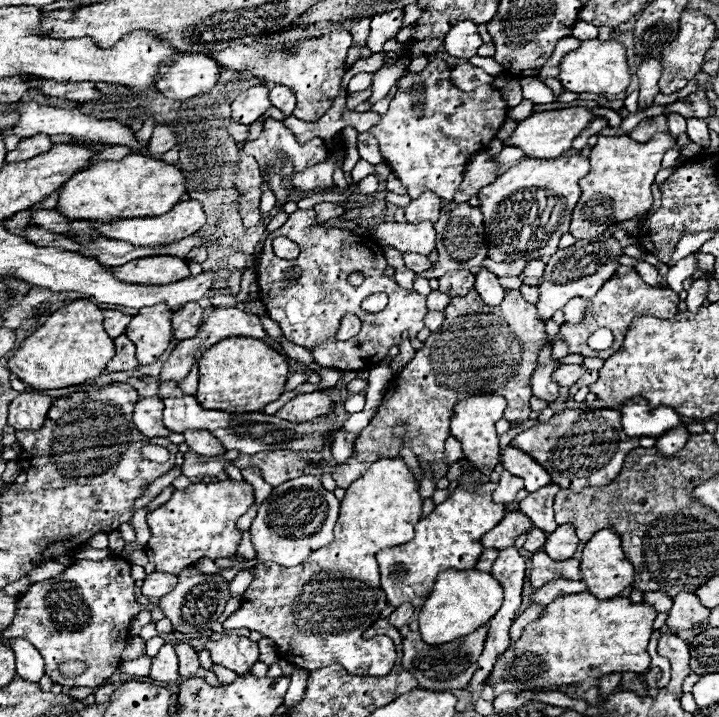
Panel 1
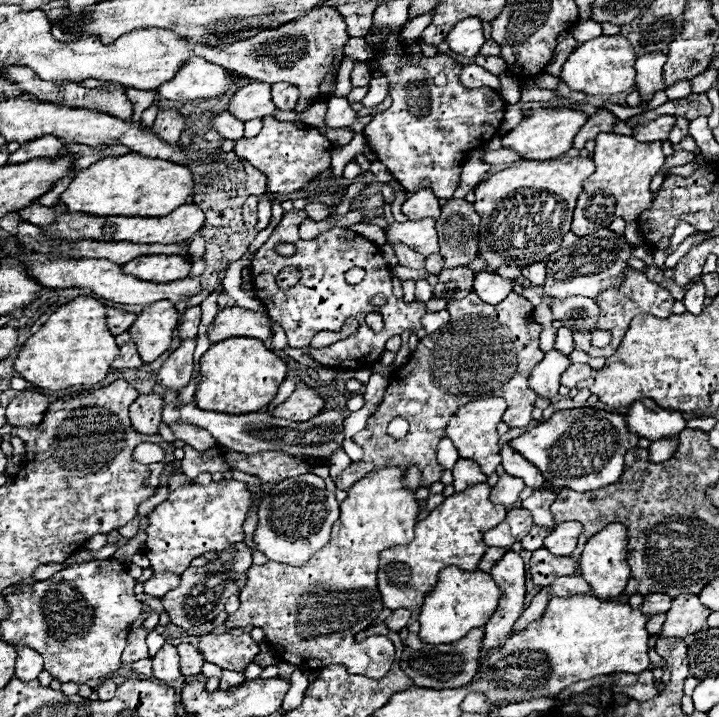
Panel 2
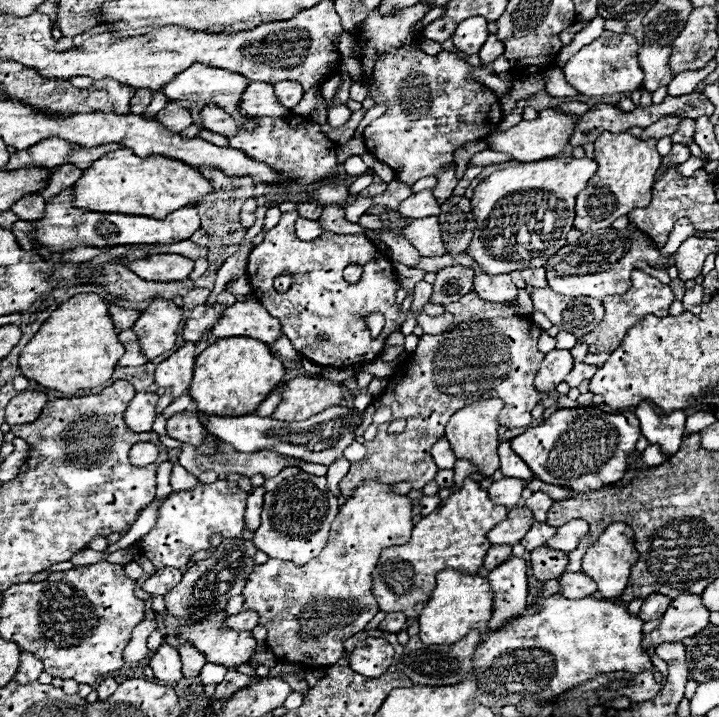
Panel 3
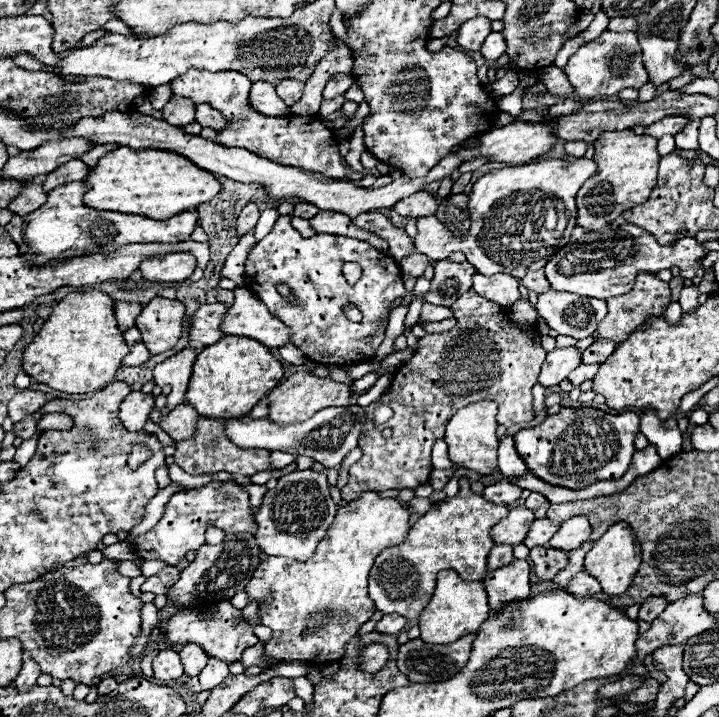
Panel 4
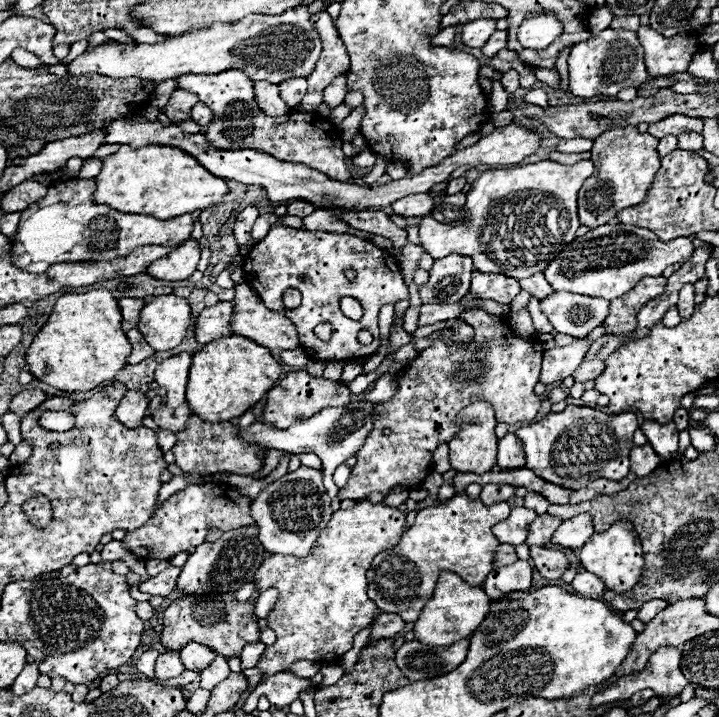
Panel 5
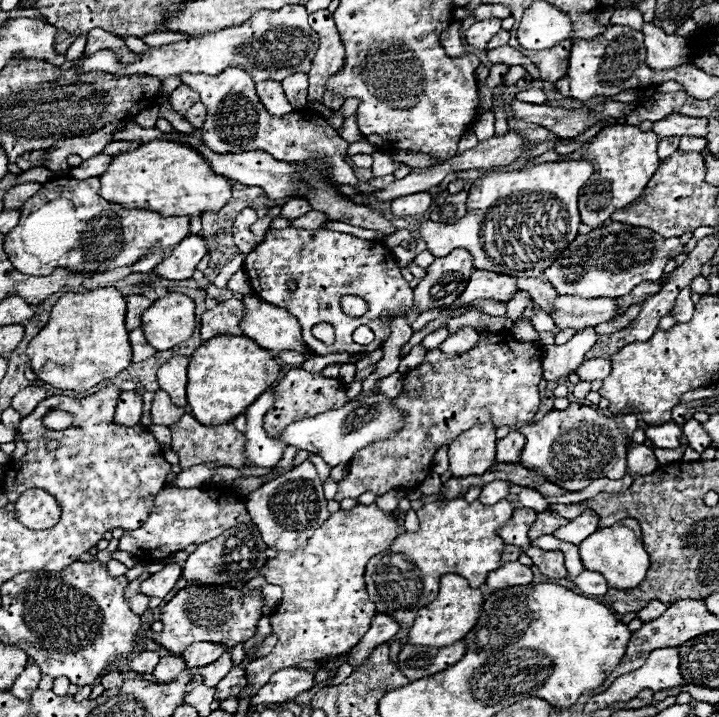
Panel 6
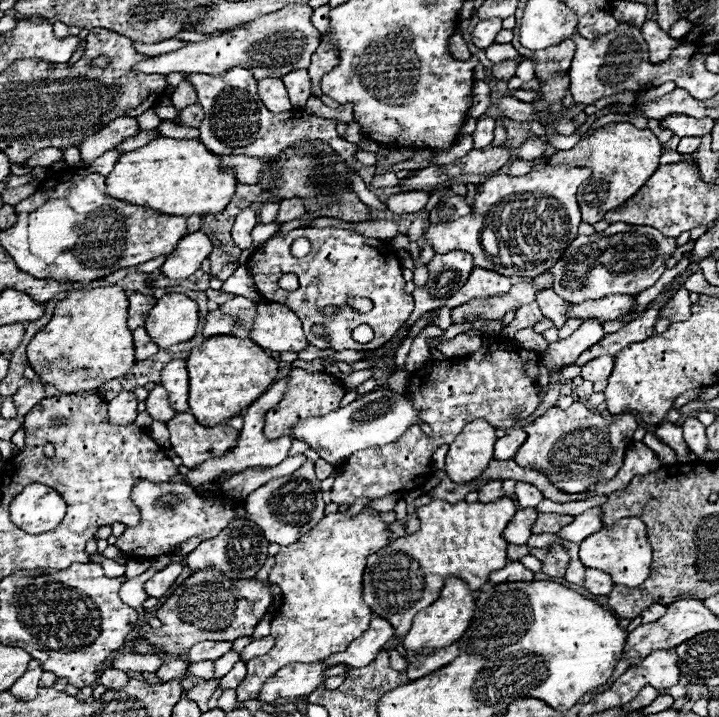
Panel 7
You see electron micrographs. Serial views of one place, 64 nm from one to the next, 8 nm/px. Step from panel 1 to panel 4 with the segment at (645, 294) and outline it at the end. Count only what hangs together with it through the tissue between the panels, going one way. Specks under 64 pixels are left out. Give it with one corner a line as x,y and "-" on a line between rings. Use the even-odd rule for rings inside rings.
642,272
640,276
636,276
636,284
634,284
632,292
608,300
608,314
598,324
596,338
624,342
630,336
630,332
634,332
634,330
638,330
642,326
644,312
660,312
660,314
664,314
668,304
670,304
670,288
668,288
668,284
662,282
656,276
648,276
646,272

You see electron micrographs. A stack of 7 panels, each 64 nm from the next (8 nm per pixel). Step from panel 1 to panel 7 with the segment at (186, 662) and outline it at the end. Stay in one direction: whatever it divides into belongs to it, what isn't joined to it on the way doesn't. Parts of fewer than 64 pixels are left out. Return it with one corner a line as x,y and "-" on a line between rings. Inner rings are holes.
198,642
190,648
188,660
190,662
204,662
204,660
218,660
226,652
232,650
232,642

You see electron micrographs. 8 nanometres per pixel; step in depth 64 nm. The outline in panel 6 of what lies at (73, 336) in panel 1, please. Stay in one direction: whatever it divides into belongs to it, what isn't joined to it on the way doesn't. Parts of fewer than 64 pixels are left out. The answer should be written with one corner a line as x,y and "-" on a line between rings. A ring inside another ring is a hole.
96,288
86,292
66,292
52,308
48,324
30,340
28,344
28,360
34,374
60,390
86,392
100,384
102,380
110,380
118,376
132,364
132,346
128,338
128,330
124,326
126,316
126,300
116,288

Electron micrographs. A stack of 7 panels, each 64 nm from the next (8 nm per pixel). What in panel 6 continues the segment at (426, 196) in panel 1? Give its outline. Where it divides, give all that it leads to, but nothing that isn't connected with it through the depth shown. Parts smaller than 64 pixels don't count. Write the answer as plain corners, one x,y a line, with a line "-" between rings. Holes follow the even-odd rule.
416,192
392,200
392,212
396,216
418,216
424,214
430,208
430,204
432,204
432,196
428,192

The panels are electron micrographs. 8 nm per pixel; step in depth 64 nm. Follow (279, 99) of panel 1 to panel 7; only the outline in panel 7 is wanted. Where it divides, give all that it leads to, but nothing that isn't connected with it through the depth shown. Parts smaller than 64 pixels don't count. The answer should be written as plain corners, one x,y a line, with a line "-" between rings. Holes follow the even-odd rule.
294,70
294,72
288,72
284,78
284,84
286,84
286,90
290,94
290,102
294,108
304,108
306,106
306,100
310,98
310,76
308,76
308,70

